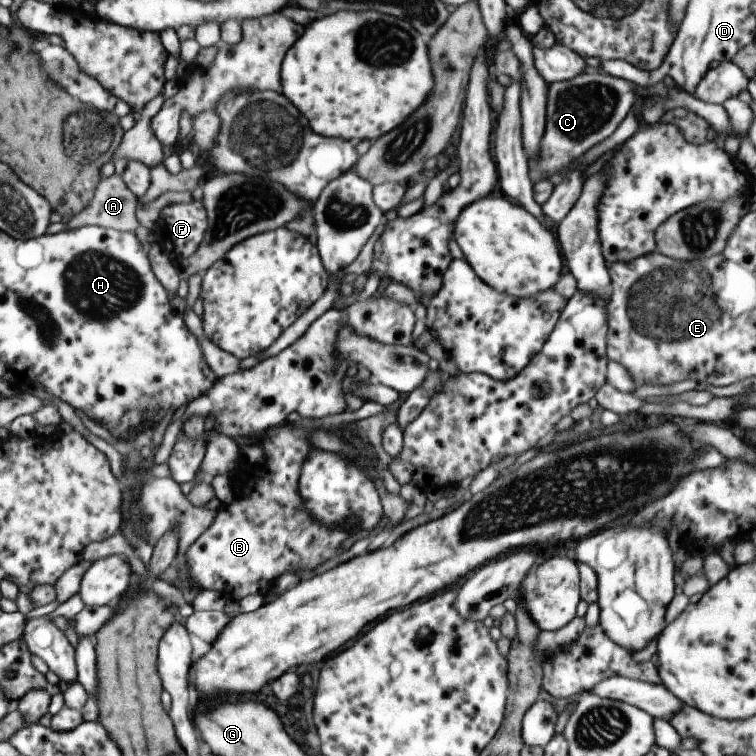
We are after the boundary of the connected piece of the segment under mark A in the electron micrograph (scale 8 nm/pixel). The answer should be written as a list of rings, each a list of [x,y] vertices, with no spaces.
[[[113,173],[108,178],[100,179],[90,202],[81,212],[73,214],[71,219],[66,222],[67,229],[95,225],[118,231],[134,231],[138,226],[134,214],[137,203],[136,196],[125,186],[122,176]]]

